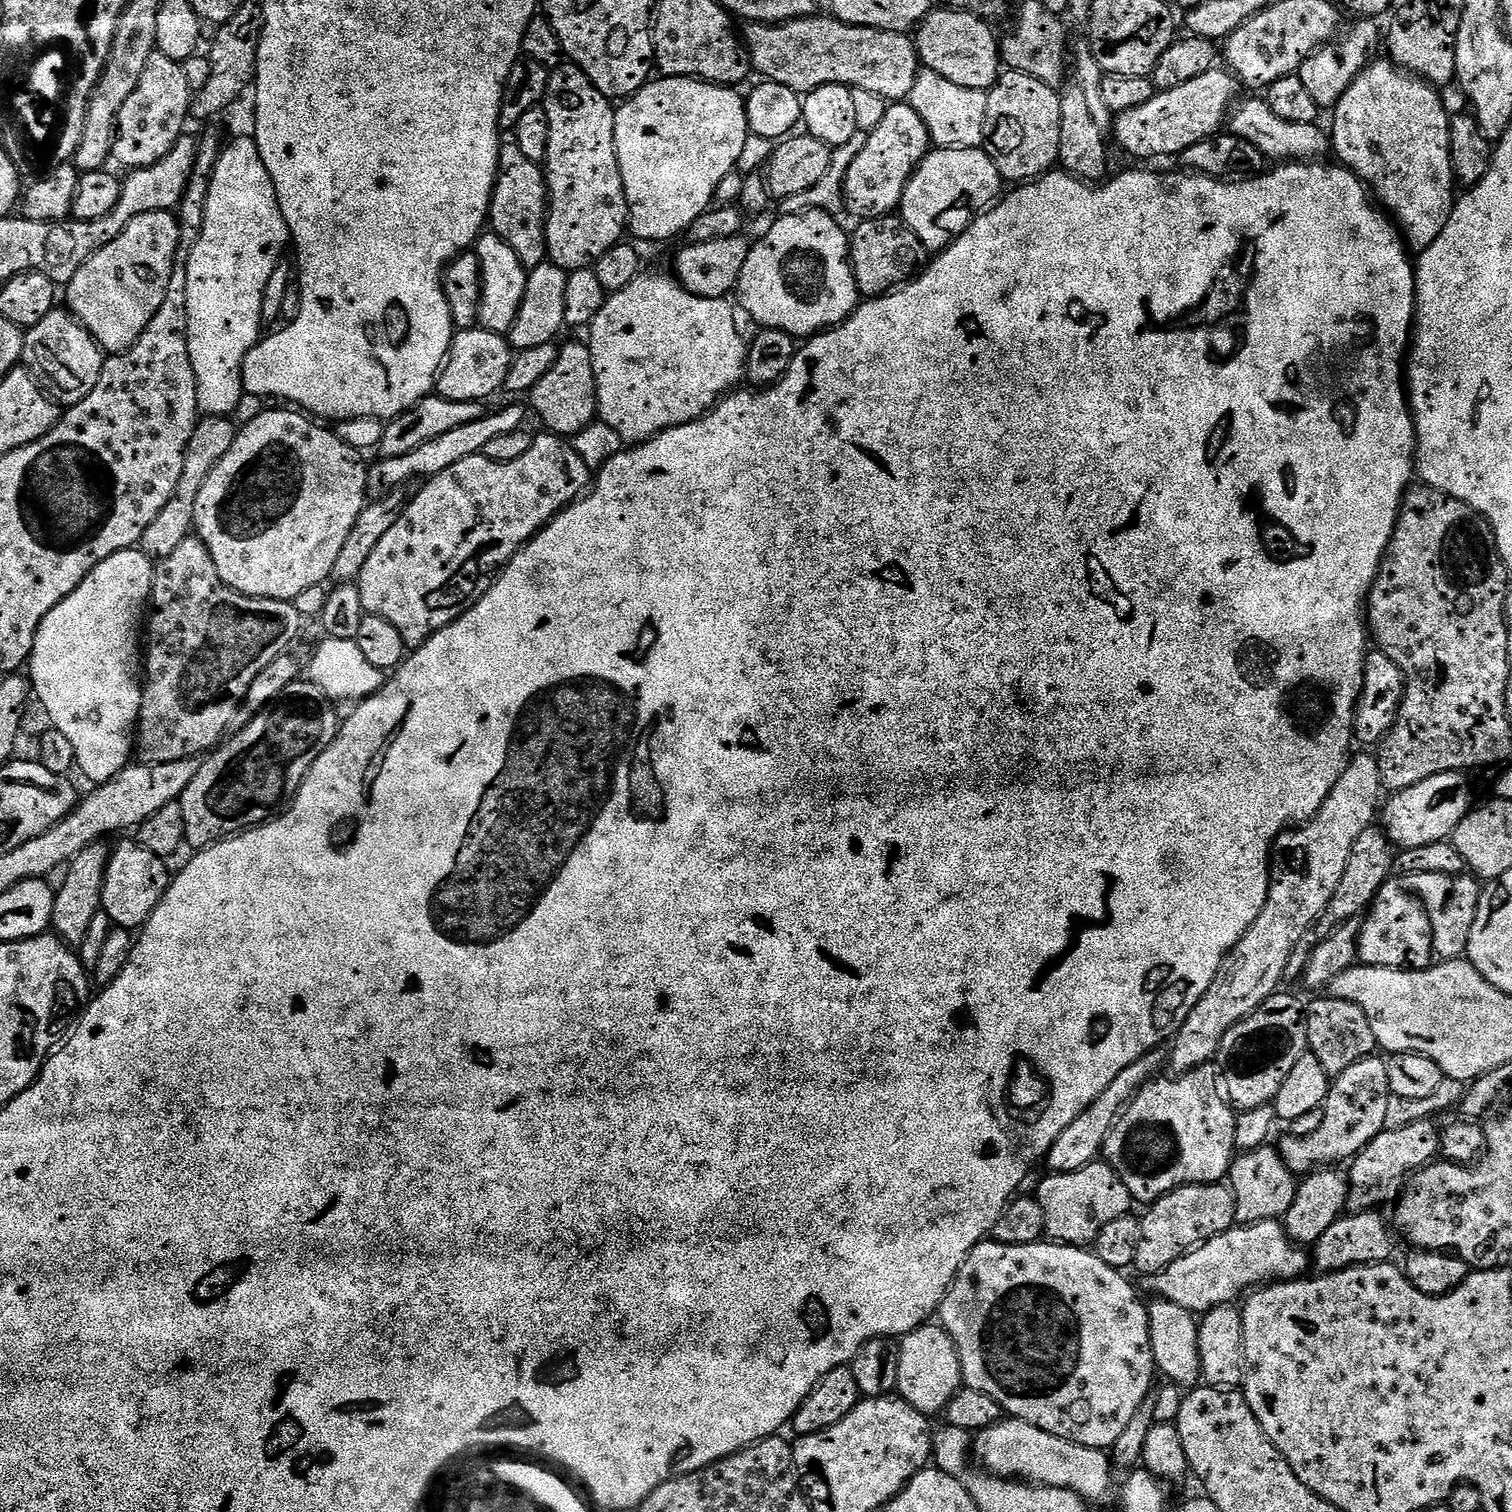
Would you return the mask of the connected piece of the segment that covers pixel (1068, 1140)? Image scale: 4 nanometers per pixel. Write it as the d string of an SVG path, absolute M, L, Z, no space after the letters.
M1159 1047L1153 1048L1151 1052L1138 1058L1130 1066L1126 1066L1126 1070L1122 1070L1118 1074L1118 1078L1114 1078L1114 1082L1110 1082L1106 1091L1085 1112L1078 1114L1078 1118L1074 1118L1074 1122L1070 1122L1070 1126L1066 1126L1066 1130L1062 1130L1062 1134L1058 1134L1054 1146L1050 1146L1046 1157L1047 1171L1049 1173L1073 1172L1082 1170L1086 1165L1093 1163L1103 1153L1104 1143L1108 1132L1116 1122L1116 1117L1124 1111L1128 1101L1140 1091L1140 1087L1159 1073L1156 1071L1163 1064L1165 1067L1166 1052L1163 1047Z

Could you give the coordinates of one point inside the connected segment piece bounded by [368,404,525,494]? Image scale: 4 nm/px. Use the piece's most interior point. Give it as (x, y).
(431, 458)

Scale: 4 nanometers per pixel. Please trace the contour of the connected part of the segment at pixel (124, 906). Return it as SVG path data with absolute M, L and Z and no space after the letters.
M135 839L124 840L111 851L108 869L104 871L100 906L117 929L139 930L148 921L150 914L154 914L158 902L162 902L162 898L168 893L170 871L164 864L167 864L165 857L155 856Z

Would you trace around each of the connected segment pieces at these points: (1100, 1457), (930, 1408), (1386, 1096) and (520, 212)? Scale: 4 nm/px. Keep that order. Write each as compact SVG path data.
M1011 1418L975 1433L974 1460L991 1475L1015 1478L1046 1488L1068 1488L1089 1502L1100 1500L1107 1494L1114 1475L1107 1451L1071 1444L1054 1434L1046 1434L1046 1430L1038 1430L1038 1426Z
M925 1322L908 1332L898 1344L898 1382L896 1392L914 1410L929 1418L939 1417L944 1407L960 1391L964 1375L960 1359L948 1332L932 1322Z
M1373 1054L1354 1062L1350 1070L1331 1081L1328 1097L1324 1099L1322 1126L1318 1126L1314 1134L1281 1135L1278 1151L1293 1176L1303 1178L1317 1170L1336 1166L1339 1160L1351 1161L1376 1135L1385 1131L1389 1123L1388 1100L1393 1099L1393 1094L1390 1078L1386 1078L1386 1063L1378 1057Z
M508 138L500 146L500 171L496 174L496 189L492 192L490 228L513 248L525 268L531 270L548 260L548 205L550 193L546 172L541 165L528 160L526 154Z

